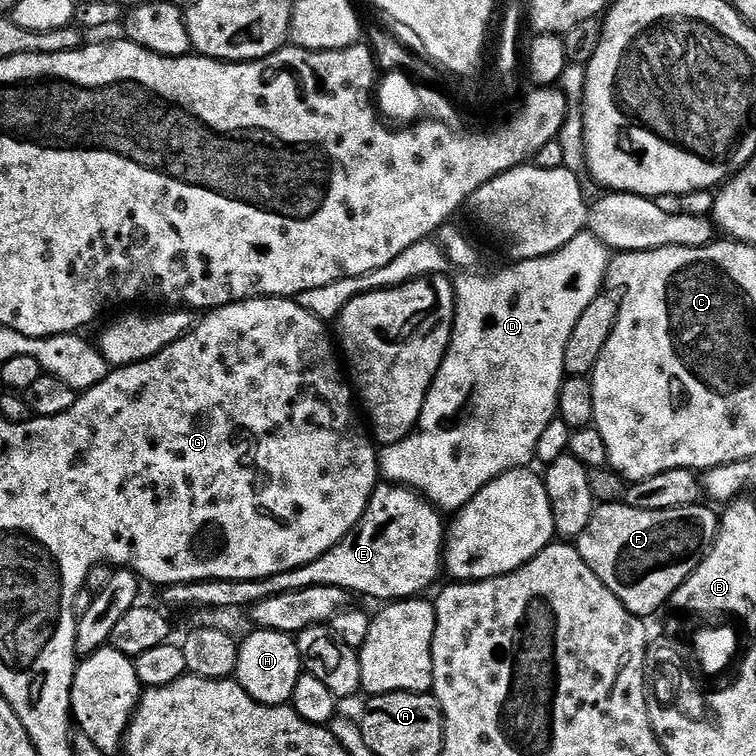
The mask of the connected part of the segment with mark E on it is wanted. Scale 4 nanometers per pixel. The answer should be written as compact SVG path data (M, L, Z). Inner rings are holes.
M380 482L373 490L368 509L359 522L326 555L319 556L314 562L265 580L205 580L195 584L174 584L163 589L164 596L172 604L202 604L214 608L234 608L238 604L251 606L271 596L314 586L338 586L357 597L373 596L376 600L382 600L380 602L416 598L427 593L424 591L442 576L442 557L446 543L446 520L443 518L436 505L428 503L419 492L391 482Z

